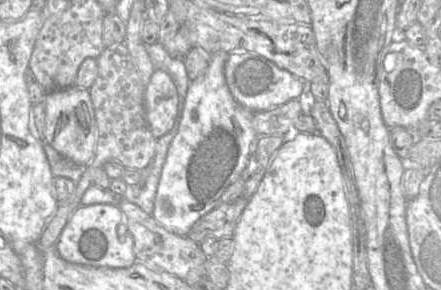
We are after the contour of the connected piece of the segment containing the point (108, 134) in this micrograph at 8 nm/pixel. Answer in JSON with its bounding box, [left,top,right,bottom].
[38,43,156,248]

